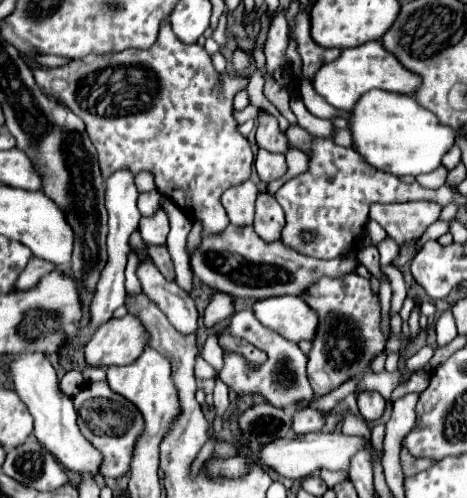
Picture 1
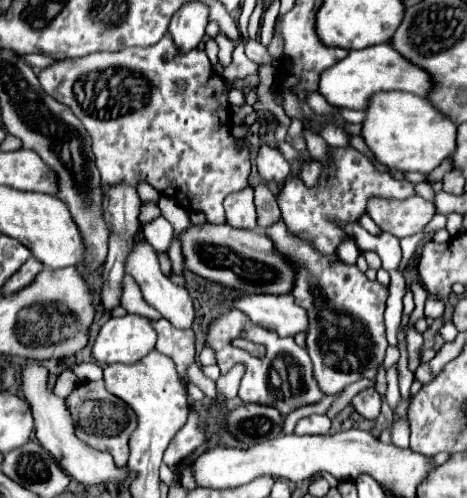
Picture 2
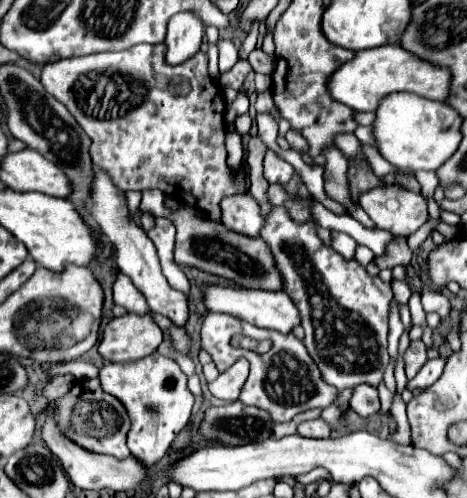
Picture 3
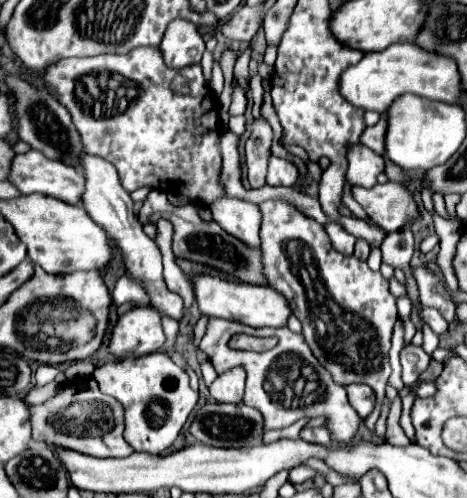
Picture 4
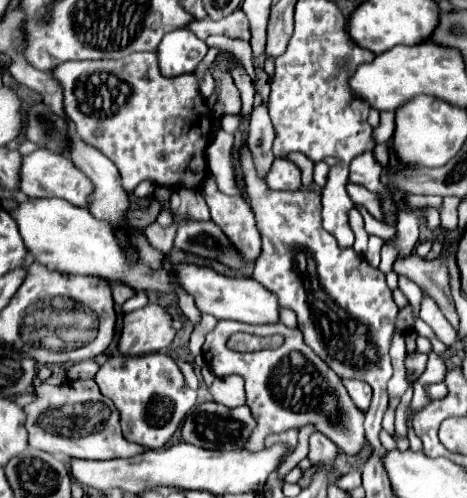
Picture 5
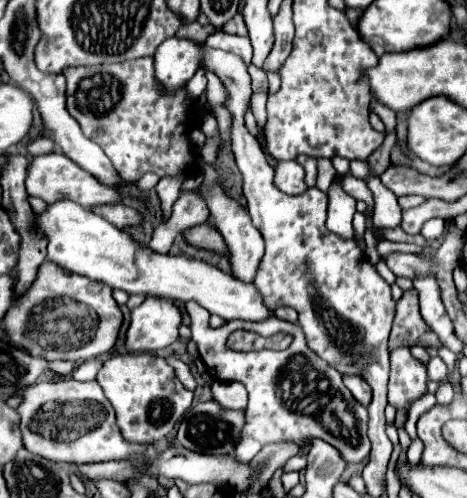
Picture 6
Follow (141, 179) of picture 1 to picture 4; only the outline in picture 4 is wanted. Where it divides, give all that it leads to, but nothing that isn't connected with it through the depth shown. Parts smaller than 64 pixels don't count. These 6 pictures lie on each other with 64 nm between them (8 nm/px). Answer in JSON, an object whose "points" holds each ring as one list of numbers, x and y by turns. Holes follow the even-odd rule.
{"points":[[152,190,148,194,148,198,144,200,143,206,138,212,138,222,140,224,148,224,152,220,158,218,168,218,174,224,174,254,180,258,188,258,194,262,202,262,202,264,210,264,218,270,224,270,232,276,236,276,240,282,248,282,248,284,266,284,264,276,262,276,262,256,260,256,260,248,252,250,246,248,246,244,242,244,240,240,228,236,228,232,224,232,214,220,212,222,204,222,198,216,198,210,188,204,188,206,172,206,166,198,166,192,160,190]]}

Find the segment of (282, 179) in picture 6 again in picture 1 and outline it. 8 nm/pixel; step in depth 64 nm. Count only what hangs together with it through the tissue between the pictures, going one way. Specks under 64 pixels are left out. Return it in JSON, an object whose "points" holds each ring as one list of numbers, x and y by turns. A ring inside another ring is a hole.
{"points":[[260,148,256,154,256,170,258,170,258,176,262,182,278,180,288,170,286,158,284,158,284,154,274,154,274,152]]}

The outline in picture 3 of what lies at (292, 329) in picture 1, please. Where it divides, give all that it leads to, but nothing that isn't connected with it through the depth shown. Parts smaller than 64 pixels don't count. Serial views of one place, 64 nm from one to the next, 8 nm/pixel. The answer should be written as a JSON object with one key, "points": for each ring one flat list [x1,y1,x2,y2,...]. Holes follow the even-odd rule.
{"points":[[206,284,204,290,204,306,208,312,222,312,228,316,236,316,260,328,272,328,278,332,290,332,292,326,300,324,298,310,294,302,284,292,268,292,268,290,252,290,238,286,222,286,222,284]]}

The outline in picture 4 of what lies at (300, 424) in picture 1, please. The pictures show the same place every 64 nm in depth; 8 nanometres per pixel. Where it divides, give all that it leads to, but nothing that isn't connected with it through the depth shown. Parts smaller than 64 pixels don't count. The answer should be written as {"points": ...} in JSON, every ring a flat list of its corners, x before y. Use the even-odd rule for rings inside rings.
{"points":[[304,428,300,432,300,438,308,440,308,442,314,442,314,444,324,444,328,448,332,446,332,438,330,438,330,432,326,428,312,428,312,430]]}

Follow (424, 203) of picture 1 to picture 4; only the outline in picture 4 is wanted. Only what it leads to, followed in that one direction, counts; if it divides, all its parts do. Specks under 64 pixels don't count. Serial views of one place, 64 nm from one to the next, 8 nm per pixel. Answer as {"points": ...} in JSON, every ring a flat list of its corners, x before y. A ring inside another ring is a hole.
{"points":[[396,182,376,184,374,188,352,186,352,196,386,232,400,230,418,214,414,198]]}

